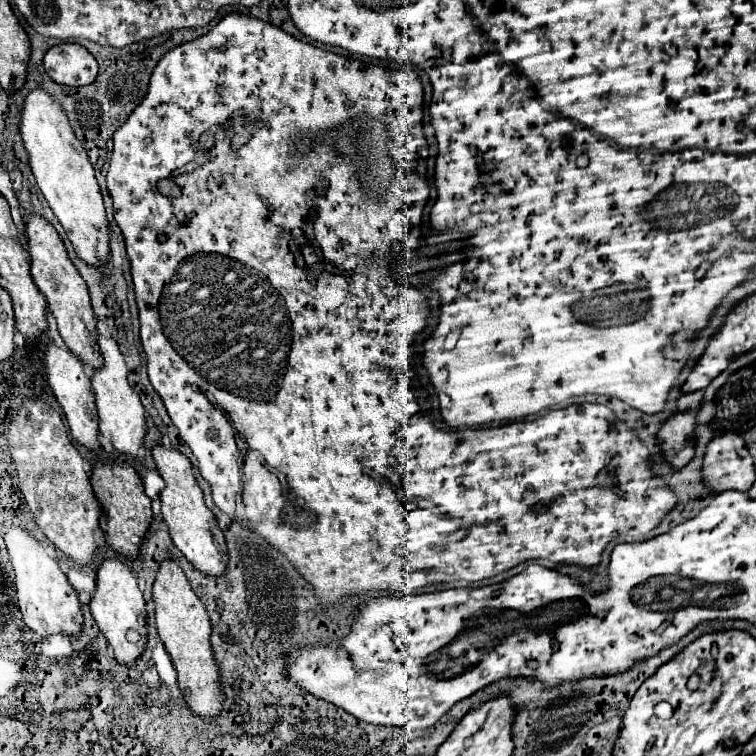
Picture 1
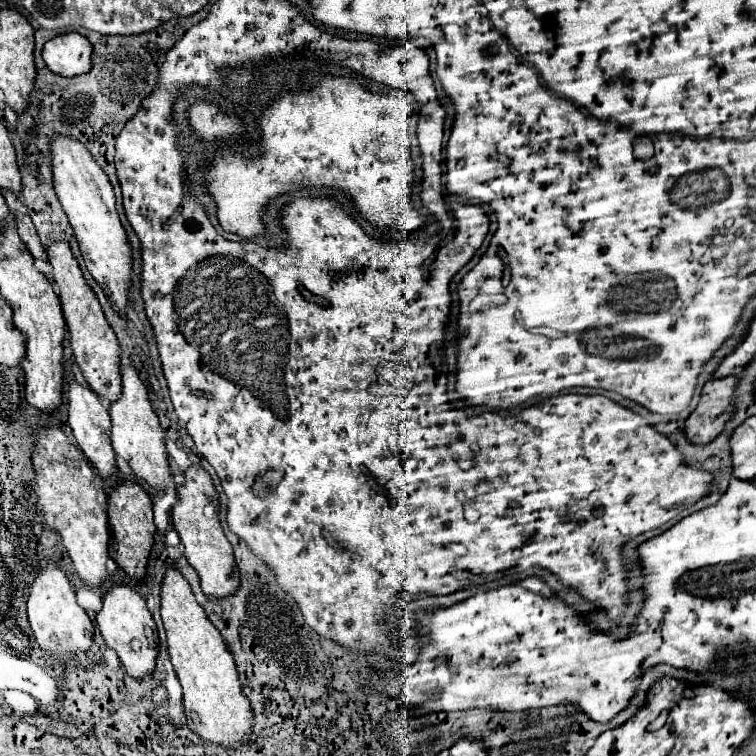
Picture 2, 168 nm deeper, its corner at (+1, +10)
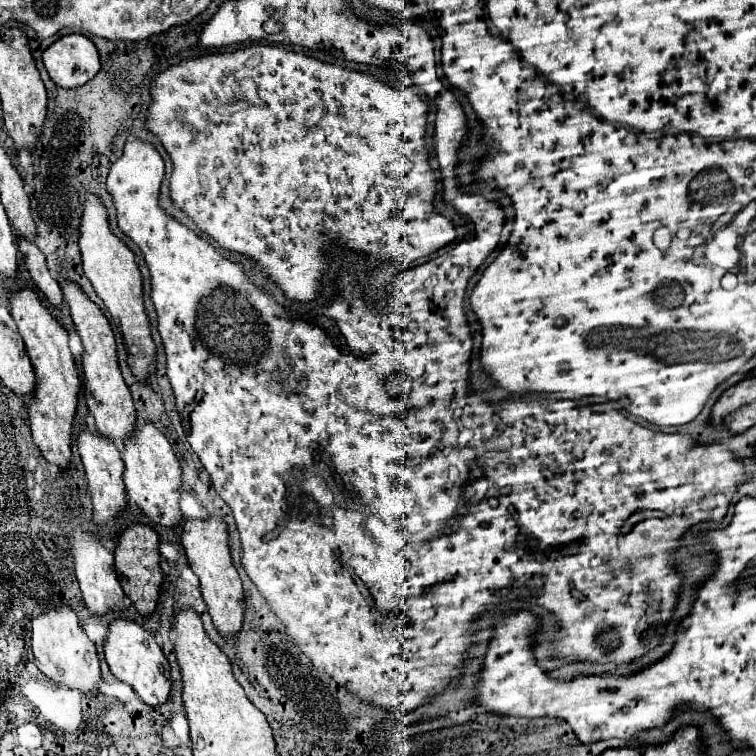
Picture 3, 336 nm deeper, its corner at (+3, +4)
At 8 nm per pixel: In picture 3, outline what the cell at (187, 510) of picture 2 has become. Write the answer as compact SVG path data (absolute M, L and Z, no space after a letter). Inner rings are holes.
M211 515L205 521L197 519L185 519L183 523L183 533L181 533L181 543L185 547L185 555L189 559L189 567L201 581L201 593L207 603L207 611L213 619L213 625L217 631L229 639L239 635L241 625L243 625L243 587L241 579L237 575L237 569L233 567L231 553L229 553L229 533L223 517Z

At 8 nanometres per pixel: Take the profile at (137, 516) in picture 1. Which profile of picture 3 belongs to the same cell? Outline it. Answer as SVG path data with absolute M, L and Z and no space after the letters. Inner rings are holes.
M131 525L125 529L119 537L117 549L115 549L115 569L119 583L125 591L125 595L131 599L133 607L137 609L139 615L147 617L155 611L157 599L159 599L159 589L163 581L163 571L161 571L161 555L159 555L159 537L157 533L147 527L147 525Z

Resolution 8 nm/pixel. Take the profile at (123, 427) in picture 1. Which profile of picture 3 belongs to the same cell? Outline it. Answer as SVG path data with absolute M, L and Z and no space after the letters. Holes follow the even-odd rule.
M137 423L135 435L123 445L123 463L125 463L125 485L131 501L155 523L165 529L175 529L183 515L179 509L181 499L181 463L175 457L173 447L165 435L155 429L151 423Z

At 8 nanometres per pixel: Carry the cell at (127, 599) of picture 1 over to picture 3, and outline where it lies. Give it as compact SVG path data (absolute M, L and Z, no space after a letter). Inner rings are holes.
M115 619L109 625L109 635L107 635L107 643L105 643L105 659L109 663L111 673L131 685L135 689L135 693L147 703L147 705L161 705L169 699L171 695L171 667L167 657L163 655L161 647L155 643L153 635L149 631L145 631L143 627L139 627L133 621L125 621L125 619Z

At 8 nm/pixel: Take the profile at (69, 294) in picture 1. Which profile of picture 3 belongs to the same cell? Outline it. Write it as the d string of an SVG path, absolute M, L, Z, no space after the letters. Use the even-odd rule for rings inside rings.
M59 277L63 297L67 305L71 307L71 317L75 323L75 329L83 341L85 353L83 353L83 371L85 371L85 399L89 405L91 415L95 417L95 425L101 435L107 435L107 439L115 441L117 445L123 445L131 431L135 431L135 407L131 393L121 377L121 369L117 365L117 353L115 353L115 337L111 331L111 325L107 317L99 311L99 307L87 299L87 295L71 281L63 281Z

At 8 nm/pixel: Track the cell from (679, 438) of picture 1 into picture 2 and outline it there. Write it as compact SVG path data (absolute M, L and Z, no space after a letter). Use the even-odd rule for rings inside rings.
M735 375L725 379L711 379L703 385L697 409L685 421L685 437L693 445L705 445L713 441L721 431L725 421L731 417L731 395L737 383Z

